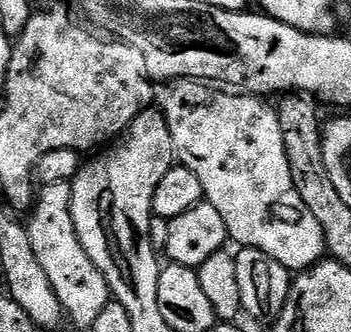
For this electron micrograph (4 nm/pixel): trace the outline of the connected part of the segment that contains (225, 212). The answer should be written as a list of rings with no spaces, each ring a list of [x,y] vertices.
[[[194,79],[179,80],[171,89],[174,90],[164,104],[164,112],[177,160],[188,171],[196,171],[202,196],[220,211],[229,240],[241,248],[264,251],[292,273],[317,265],[325,254],[323,232],[320,223],[316,223],[316,215],[304,207],[304,199],[300,199],[288,175],[288,155],[277,108],[273,104],[265,105],[258,95],[243,95],[238,91],[213,93],[210,90],[213,88]]]

